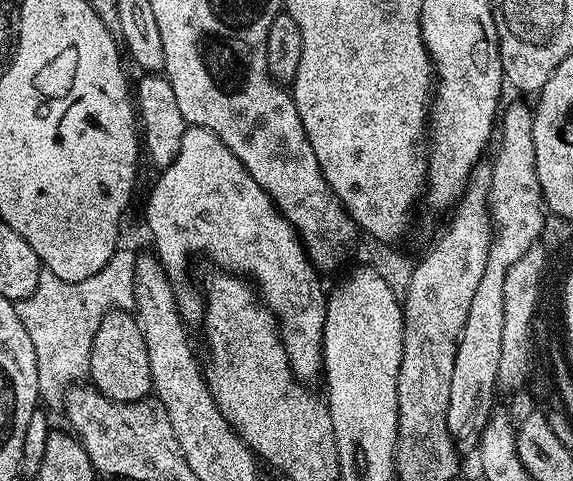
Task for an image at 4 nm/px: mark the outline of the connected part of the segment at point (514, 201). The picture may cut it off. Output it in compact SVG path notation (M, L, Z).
M512 104L503 109L498 120L498 140L500 136L500 150L496 154L496 161L491 161L492 177L488 187L488 210L492 213L492 245L490 254L486 257L486 270L482 273L480 285L474 292L474 299L470 302L470 314L466 314L464 329L460 331L460 340L456 344L454 358L454 374L450 374L450 402L446 406L446 426L452 435L452 441L461 457L475 457L480 447L480 440L488 421L494 415L492 403L498 393L498 358L502 358L502 325L506 319L506 273L526 250L537 247L543 234L543 224L546 217L544 195L538 182L538 170L534 156L534 118L533 109L524 104Z

